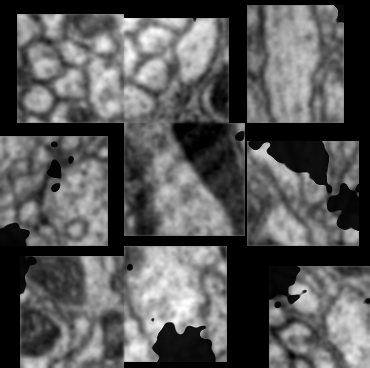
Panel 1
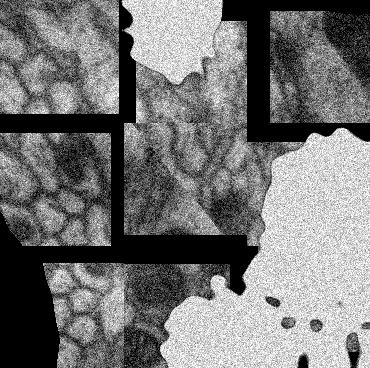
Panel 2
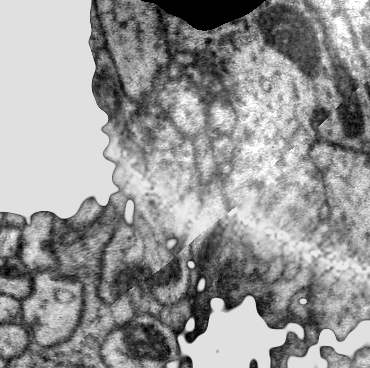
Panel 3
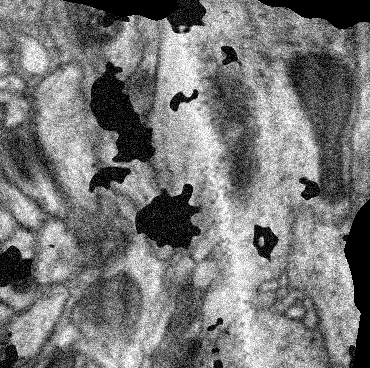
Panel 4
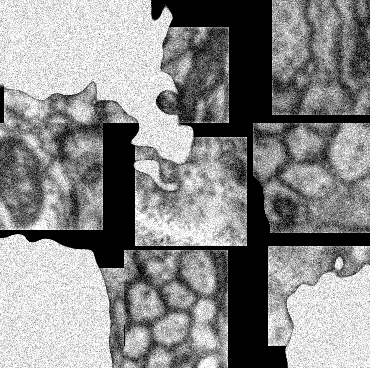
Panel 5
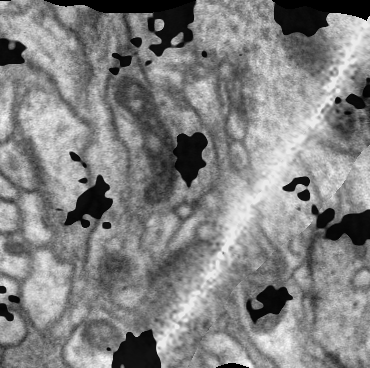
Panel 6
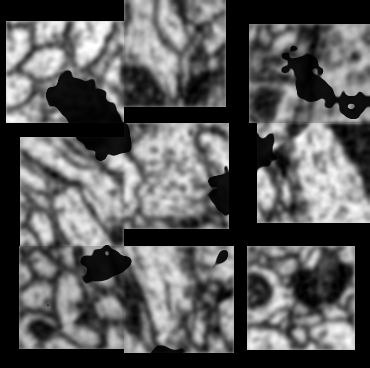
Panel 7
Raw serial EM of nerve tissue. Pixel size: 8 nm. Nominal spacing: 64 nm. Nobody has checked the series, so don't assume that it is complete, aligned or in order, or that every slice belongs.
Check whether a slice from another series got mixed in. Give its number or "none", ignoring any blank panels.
none

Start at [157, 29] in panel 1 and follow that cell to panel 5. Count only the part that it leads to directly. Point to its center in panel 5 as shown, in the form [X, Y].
[305, 144]

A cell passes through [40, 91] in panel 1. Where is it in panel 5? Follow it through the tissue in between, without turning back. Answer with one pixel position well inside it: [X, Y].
[134, 344]

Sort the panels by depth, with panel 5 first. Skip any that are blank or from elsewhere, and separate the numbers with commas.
5, 6, 3, 7, 2, 4, 1

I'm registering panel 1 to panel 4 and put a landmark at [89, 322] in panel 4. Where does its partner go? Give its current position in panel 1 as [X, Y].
[36, 280]

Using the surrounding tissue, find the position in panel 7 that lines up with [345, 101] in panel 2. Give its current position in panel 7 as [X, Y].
[331, 184]

